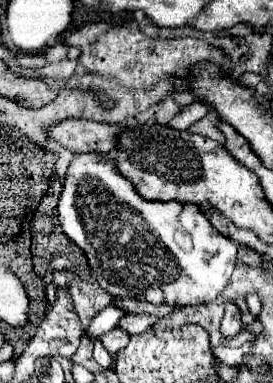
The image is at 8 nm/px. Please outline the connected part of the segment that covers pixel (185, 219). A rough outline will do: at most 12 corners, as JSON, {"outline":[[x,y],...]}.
{"outline":[[76,156],[62,230],[112,296],[196,306],[236,242],[198,204],[144,200]]}

